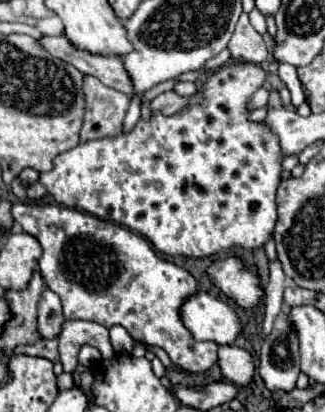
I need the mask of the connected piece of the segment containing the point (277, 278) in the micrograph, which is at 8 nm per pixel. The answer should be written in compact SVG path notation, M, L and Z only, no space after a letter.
M280 261L270 263L270 283L266 285L266 313L264 313L264 329L262 337L272 329L272 323L276 315L282 311L282 293L284 293L284 271L280 267Z

